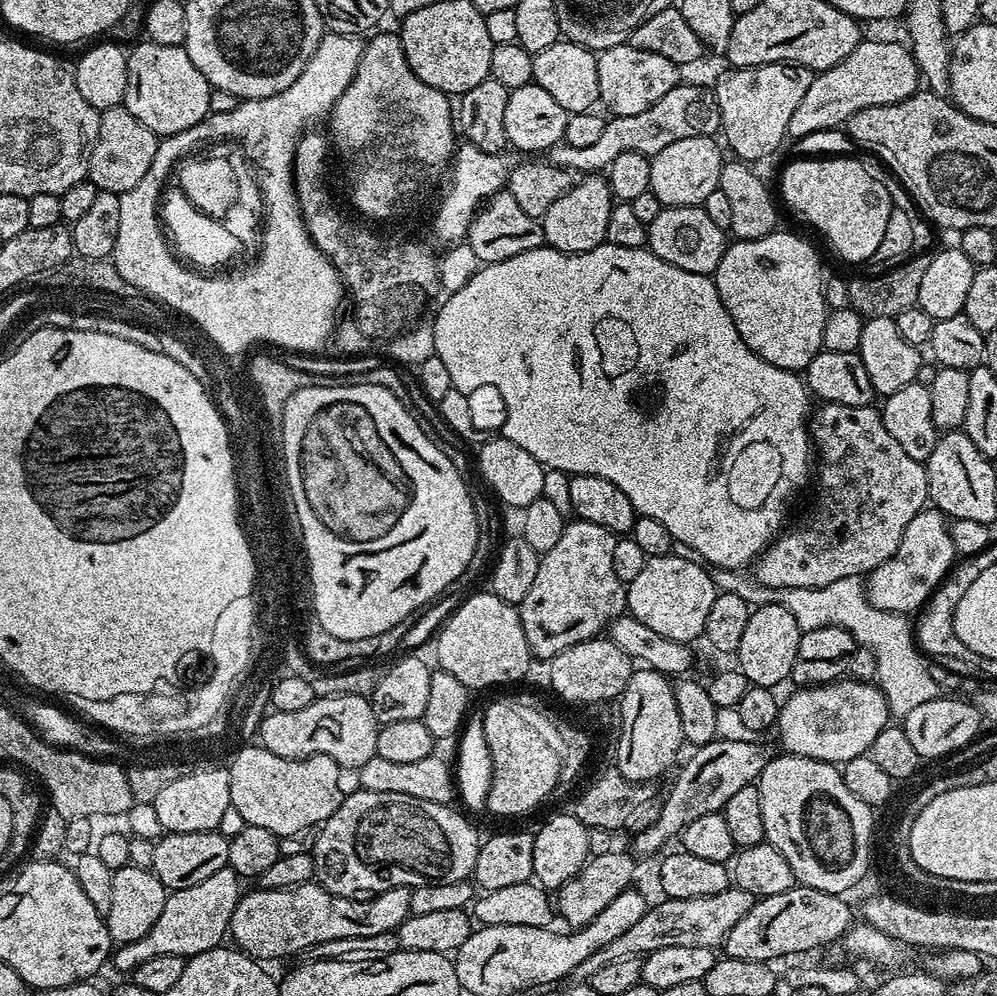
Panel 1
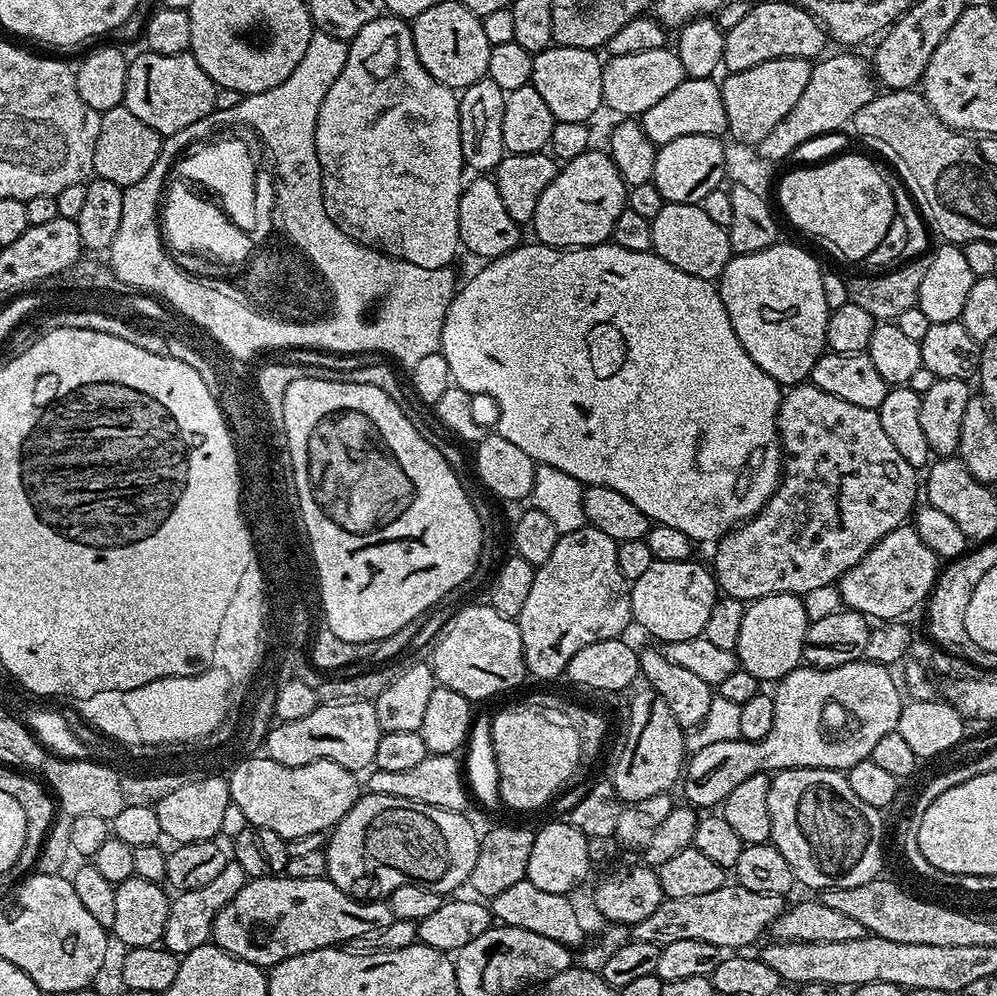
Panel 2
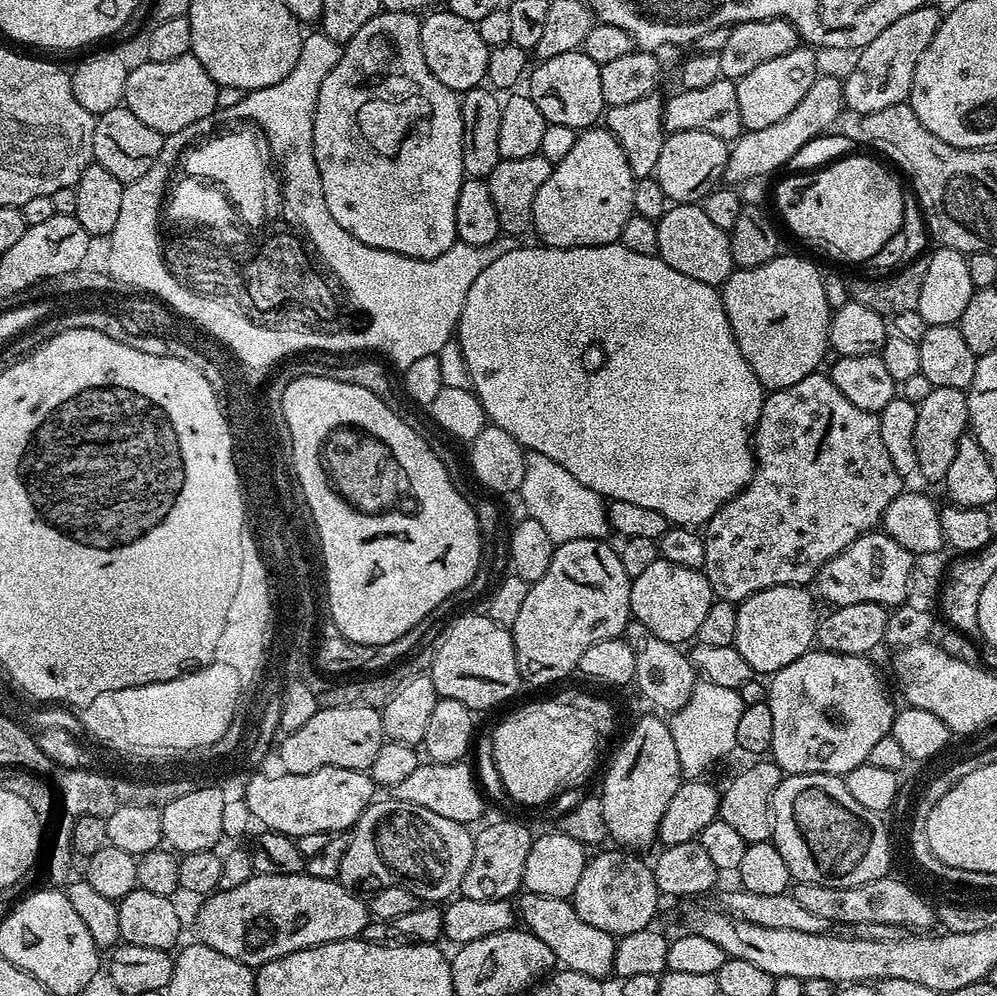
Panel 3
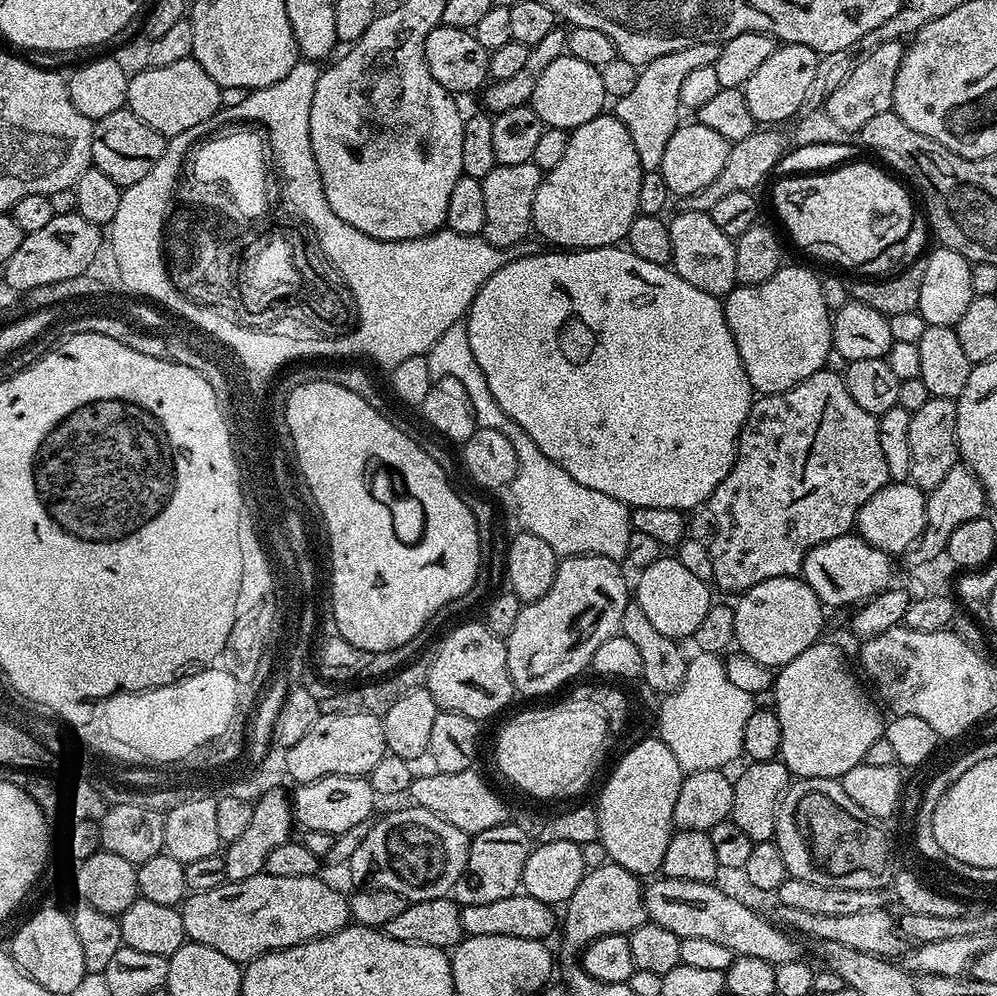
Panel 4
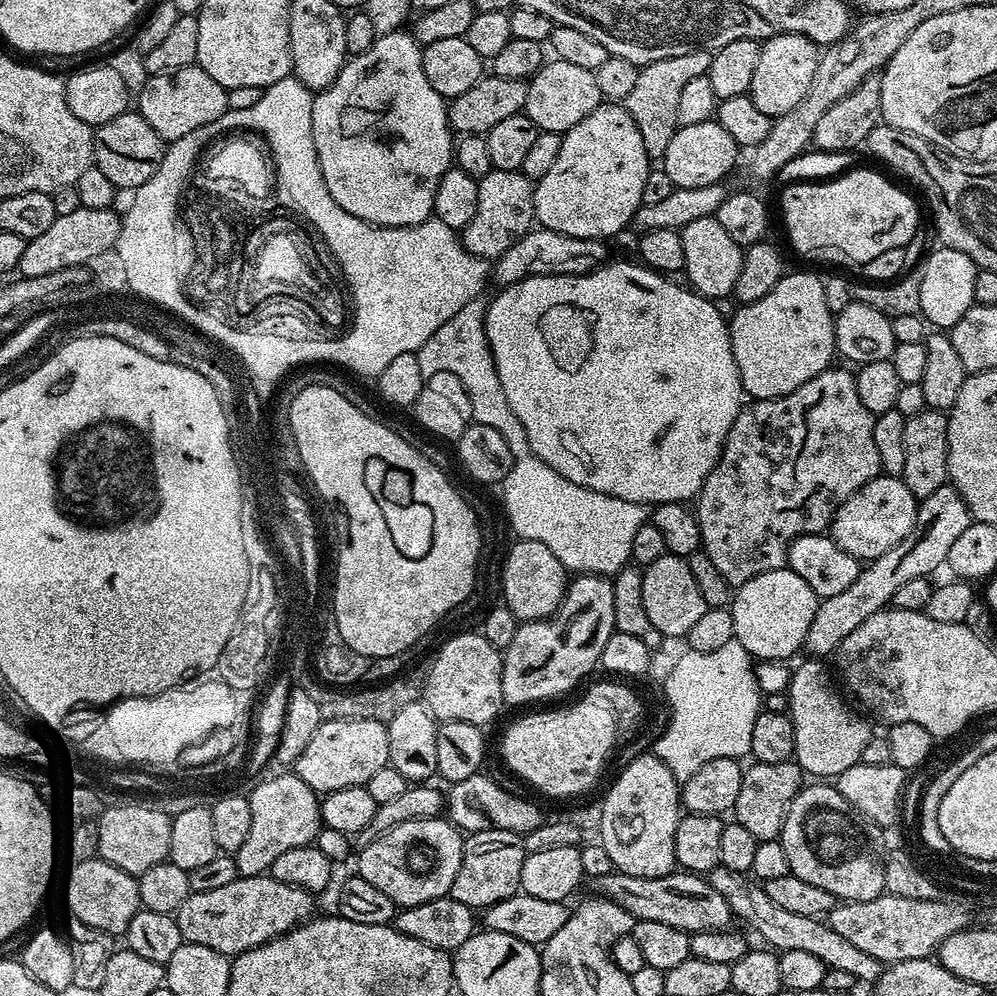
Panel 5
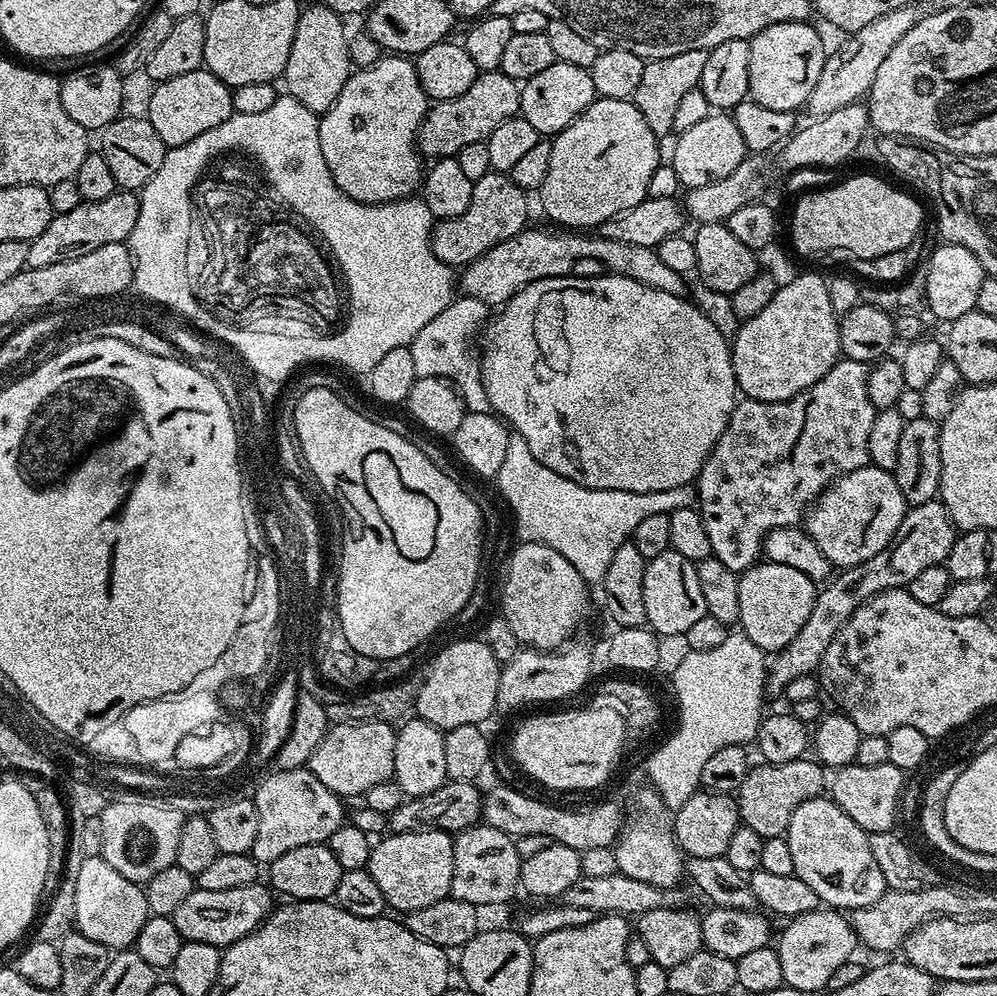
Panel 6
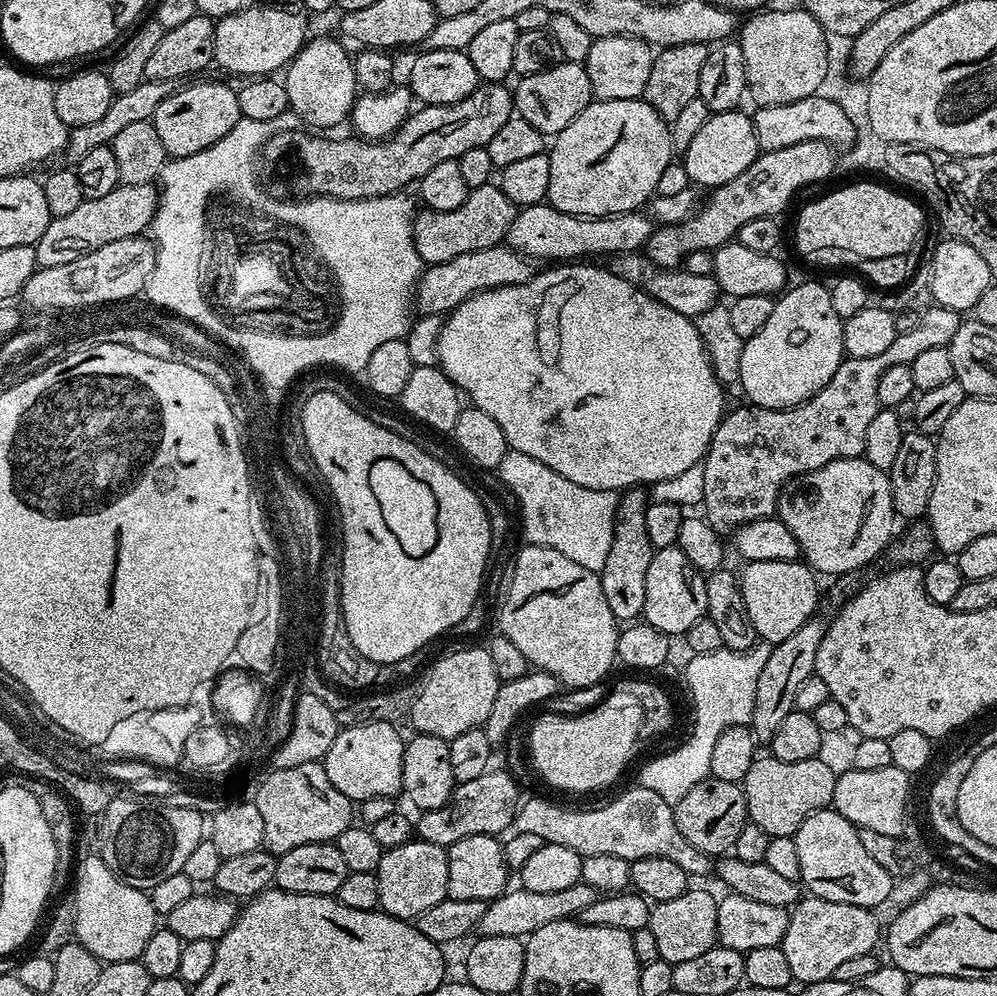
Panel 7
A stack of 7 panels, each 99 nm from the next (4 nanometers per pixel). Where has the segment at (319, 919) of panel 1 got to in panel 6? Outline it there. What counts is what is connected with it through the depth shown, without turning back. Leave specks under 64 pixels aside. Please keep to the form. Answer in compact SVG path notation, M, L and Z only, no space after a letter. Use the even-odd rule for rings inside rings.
M257 882L250 886L238 886L234 890L202 890L196 888L174 910L172 921L178 926L178 934L186 942L206 942L218 949L246 938L253 932L274 907L274 892L267 883Z

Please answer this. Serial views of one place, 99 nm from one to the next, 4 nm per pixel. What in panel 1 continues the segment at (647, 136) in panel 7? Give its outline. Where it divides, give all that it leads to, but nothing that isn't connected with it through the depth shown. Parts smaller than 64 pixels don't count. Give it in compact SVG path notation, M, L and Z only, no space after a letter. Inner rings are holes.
M588 174L581 180L584 180L581 184L580 181L573 183L571 190L562 194L562 198L558 198L558 202L554 202L554 206L550 206L550 210L546 210L546 214L542 217L545 245L550 248L557 248L559 252L594 250L599 244L606 241L606 222L610 222L610 210L614 203L610 186L607 179L600 174Z

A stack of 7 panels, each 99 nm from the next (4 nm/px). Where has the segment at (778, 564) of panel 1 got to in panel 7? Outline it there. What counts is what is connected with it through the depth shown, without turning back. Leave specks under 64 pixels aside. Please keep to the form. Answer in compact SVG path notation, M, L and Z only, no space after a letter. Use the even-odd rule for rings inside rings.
M933 303L916 317L914 324L909 324L905 332L897 332L894 342L890 342L882 354L874 354L874 358L846 358L834 370L834 378L818 390L806 402L794 405L793 408L758 408L743 406L727 413L720 425L714 430L712 441L705 454L702 465L705 470L705 496L702 503L703 515L721 534L731 533L741 524L757 520L763 516L776 516L780 502L780 491L787 481L803 472L818 470L818 466L826 466L826 462L834 462L842 458L863 457L866 446L866 426L874 414L881 410L878 402L878 380L890 366L910 364L918 354L935 348L947 348L958 330L961 313L950 310L946 306Z

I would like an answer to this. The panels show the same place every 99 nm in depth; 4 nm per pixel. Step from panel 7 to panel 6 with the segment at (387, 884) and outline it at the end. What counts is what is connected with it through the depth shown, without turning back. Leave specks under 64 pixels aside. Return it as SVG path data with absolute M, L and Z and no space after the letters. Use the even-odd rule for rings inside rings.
M424 828L419 832L393 832L380 839L373 843L367 871L378 882L387 907L393 913L407 914L449 899L454 878L454 846L449 833Z

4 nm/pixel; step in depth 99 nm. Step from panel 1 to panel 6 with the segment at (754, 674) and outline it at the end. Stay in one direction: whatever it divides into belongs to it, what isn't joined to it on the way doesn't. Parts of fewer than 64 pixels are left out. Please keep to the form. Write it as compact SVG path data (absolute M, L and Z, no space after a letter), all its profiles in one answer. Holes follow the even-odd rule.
M757 562L740 576L739 627L750 638L750 642L754 642L754 646L758 646L765 654L778 653L805 625L817 591L813 580L806 578L802 570L794 570L794 566Z

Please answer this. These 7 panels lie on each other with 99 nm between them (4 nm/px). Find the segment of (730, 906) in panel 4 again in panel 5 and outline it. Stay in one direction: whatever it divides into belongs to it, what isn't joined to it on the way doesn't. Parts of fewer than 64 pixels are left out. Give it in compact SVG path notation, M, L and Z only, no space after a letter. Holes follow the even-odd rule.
M613 870L605 876L591 877L590 884L597 897L613 900L622 910L632 915L633 921L649 920L674 926L686 933L725 930L734 917L726 898L710 886L703 875L677 870L662 878L634 878Z

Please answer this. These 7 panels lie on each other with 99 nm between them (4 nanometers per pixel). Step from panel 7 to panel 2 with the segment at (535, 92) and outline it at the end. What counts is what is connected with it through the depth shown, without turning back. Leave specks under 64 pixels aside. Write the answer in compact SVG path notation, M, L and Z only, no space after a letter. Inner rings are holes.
M578 46L553 47L535 53L532 58L532 82L534 90L542 94L546 106L550 106L550 114L555 120L562 122L588 122L596 111L601 111L602 74L605 61L599 60L597 53L591 48Z

